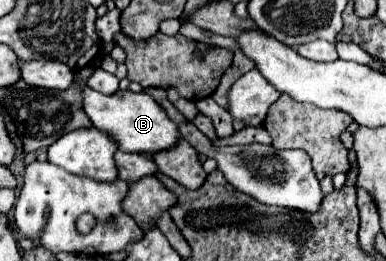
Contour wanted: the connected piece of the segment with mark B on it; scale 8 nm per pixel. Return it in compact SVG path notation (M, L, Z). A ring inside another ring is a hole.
M83 88L83 108L87 112L87 116L91 118L93 126L97 126L99 130L105 130L107 134L111 134L115 138L115 142L119 144L121 150L131 152L131 154L157 154L163 150L169 150L173 146L177 146L177 142L181 140L181 132L179 126L167 116L167 112L145 92L127 92L127 90L119 90L111 96L101 94L97 90L91 88Z

